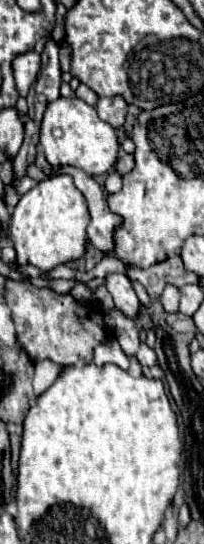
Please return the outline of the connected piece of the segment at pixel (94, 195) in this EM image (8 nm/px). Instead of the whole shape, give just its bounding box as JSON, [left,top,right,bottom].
[59,166,121,256]

